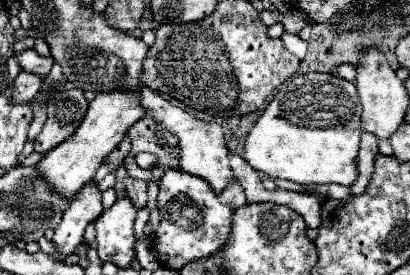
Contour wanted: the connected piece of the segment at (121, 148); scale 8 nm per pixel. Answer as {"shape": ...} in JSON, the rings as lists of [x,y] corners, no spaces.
{"shape":[[[124,137],[124,139],[114,147],[114,151],[104,159],[104,163],[98,167],[98,171],[96,171],[96,175],[94,175],[94,181],[104,179],[112,169],[116,169],[116,167],[126,159],[128,153],[130,153],[130,139]]]}

